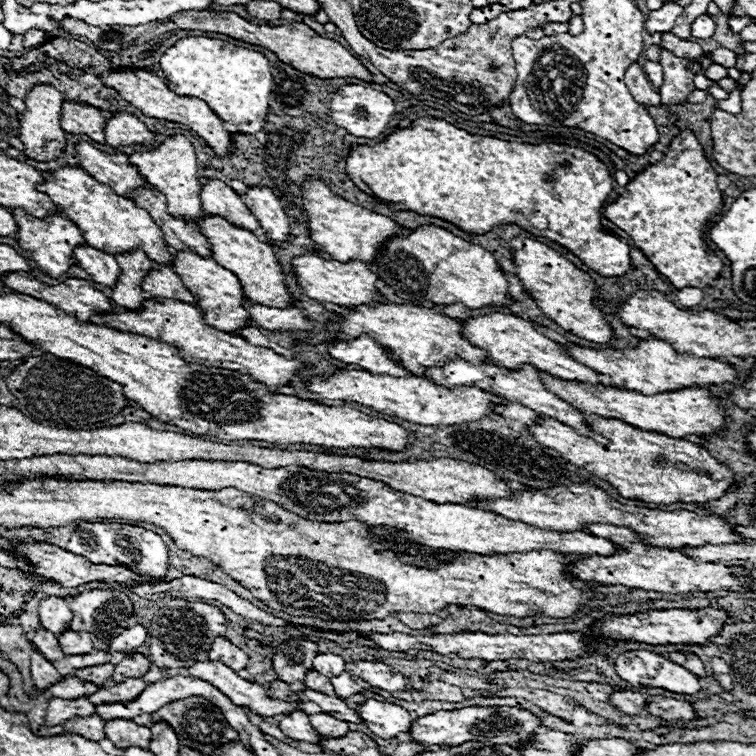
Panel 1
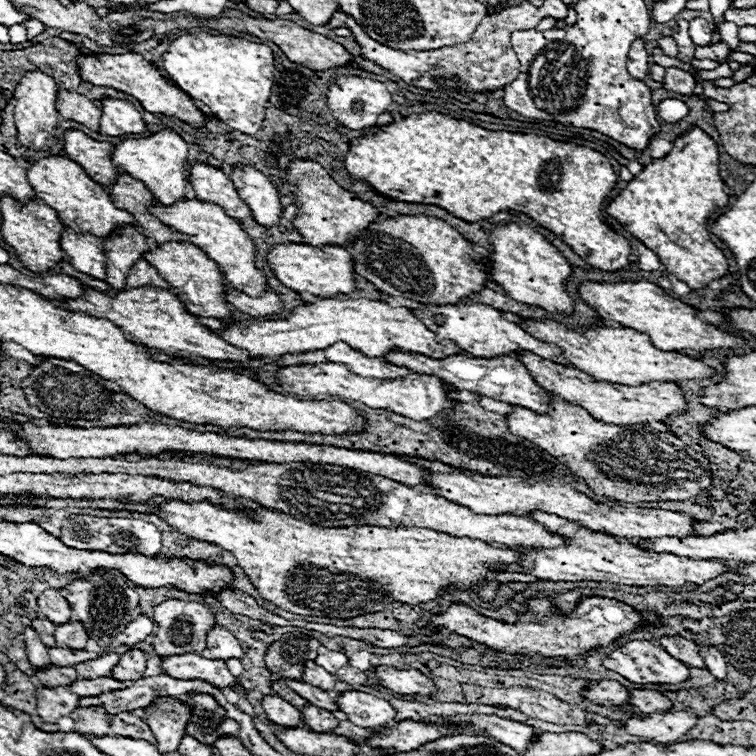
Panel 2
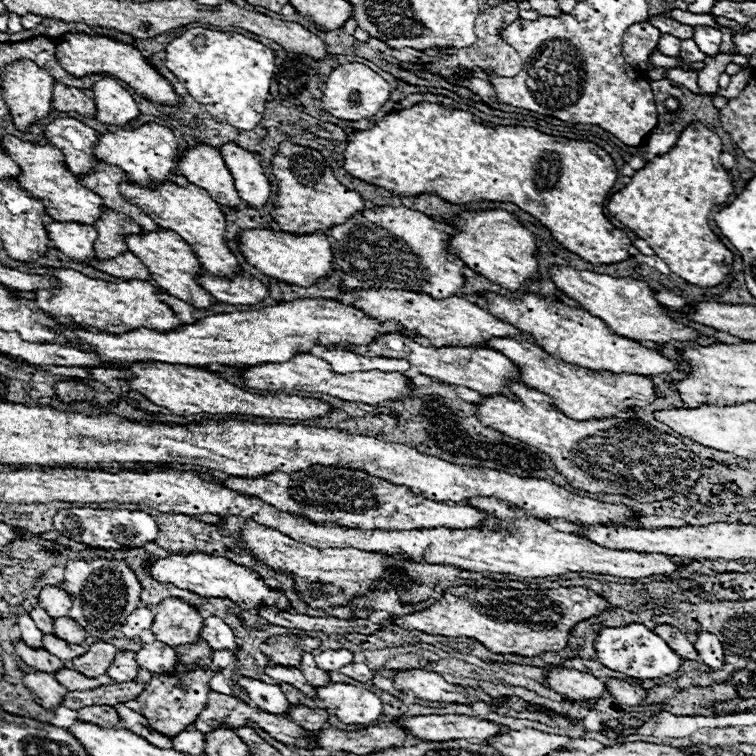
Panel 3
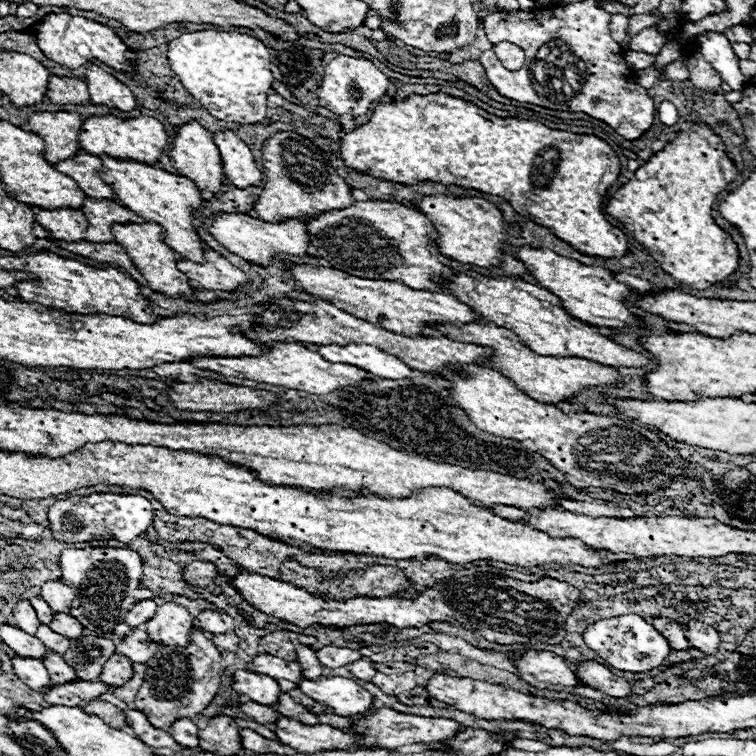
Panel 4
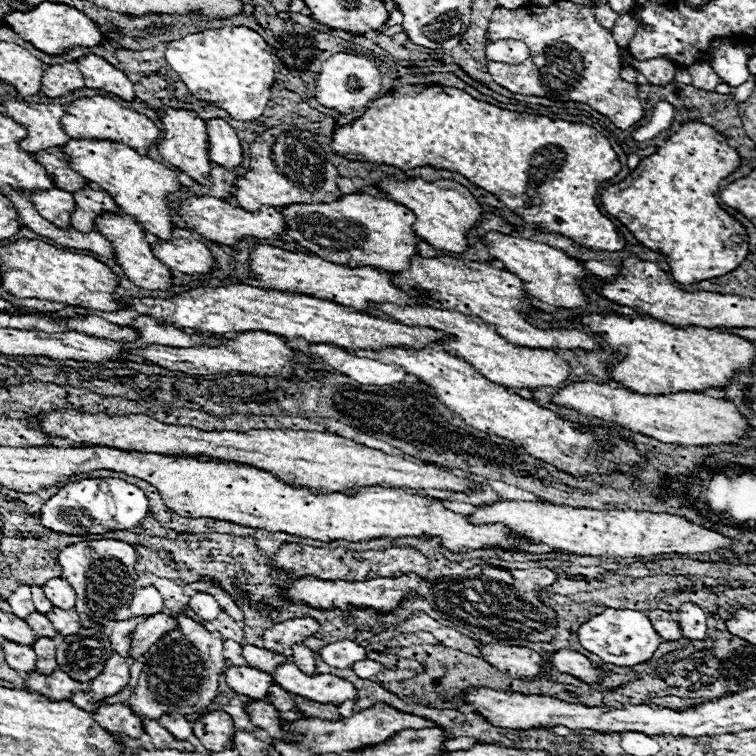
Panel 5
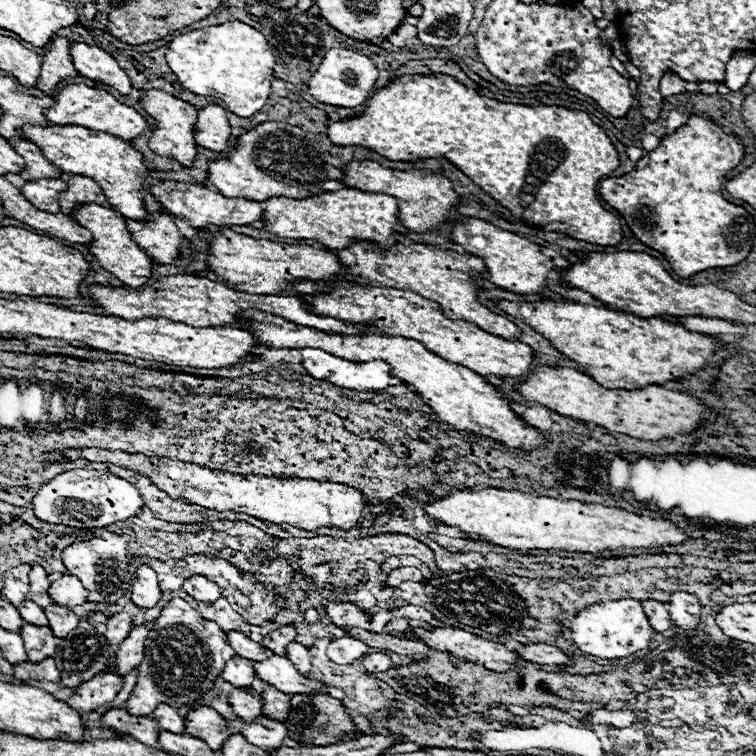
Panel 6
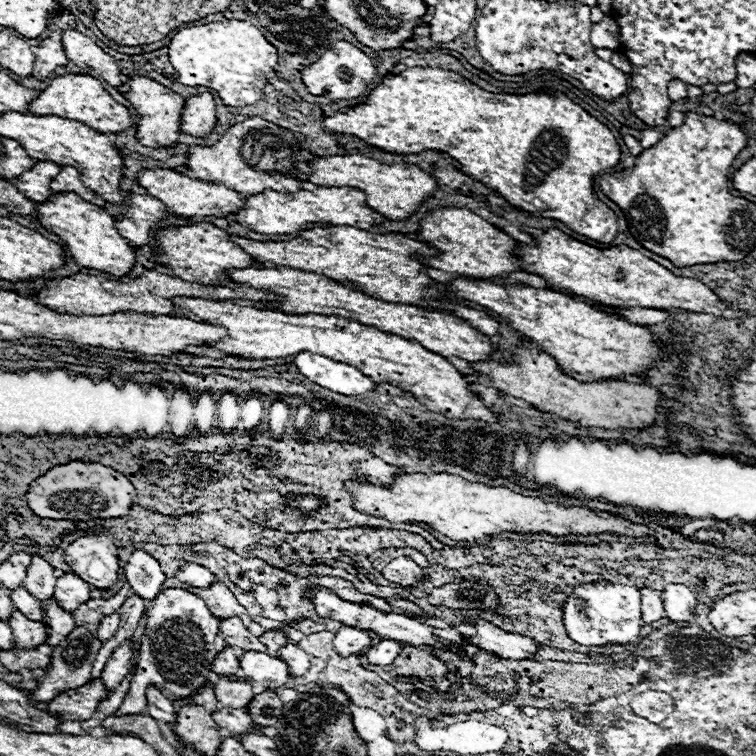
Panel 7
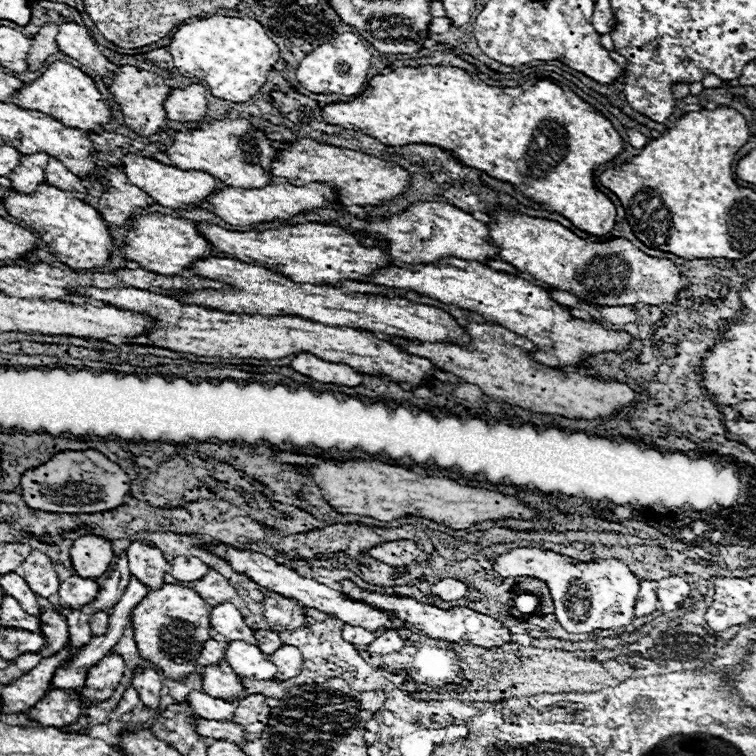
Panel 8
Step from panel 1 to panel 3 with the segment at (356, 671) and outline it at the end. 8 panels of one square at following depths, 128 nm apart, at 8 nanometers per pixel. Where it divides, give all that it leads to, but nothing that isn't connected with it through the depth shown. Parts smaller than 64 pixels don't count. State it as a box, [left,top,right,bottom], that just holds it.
[394,670,492,704]

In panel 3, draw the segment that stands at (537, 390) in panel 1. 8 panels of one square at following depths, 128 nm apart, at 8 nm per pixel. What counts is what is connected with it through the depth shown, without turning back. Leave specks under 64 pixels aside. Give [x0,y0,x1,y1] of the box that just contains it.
[348,334,518,394]

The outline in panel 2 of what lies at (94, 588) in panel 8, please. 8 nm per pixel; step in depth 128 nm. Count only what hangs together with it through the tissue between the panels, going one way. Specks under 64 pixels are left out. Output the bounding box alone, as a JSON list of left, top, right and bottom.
[38,588,70,624]

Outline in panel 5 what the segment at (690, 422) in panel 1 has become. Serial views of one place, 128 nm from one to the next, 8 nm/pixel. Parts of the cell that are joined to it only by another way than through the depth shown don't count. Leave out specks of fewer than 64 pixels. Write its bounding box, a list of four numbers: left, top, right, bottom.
[372,304,568,388]

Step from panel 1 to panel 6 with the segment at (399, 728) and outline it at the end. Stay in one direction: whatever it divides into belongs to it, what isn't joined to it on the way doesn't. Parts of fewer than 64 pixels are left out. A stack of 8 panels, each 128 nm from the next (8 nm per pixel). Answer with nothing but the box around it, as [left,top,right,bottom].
[254,654,324,694]

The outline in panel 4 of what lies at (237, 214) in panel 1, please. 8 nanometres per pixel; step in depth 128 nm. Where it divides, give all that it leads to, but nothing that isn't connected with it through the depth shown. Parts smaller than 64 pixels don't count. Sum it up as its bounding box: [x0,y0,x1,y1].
[170,120,224,194]

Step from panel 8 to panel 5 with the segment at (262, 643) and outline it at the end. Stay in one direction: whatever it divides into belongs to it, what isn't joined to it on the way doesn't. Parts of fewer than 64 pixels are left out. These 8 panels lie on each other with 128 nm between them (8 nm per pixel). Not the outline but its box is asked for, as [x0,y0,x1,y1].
[264,618,320,658]

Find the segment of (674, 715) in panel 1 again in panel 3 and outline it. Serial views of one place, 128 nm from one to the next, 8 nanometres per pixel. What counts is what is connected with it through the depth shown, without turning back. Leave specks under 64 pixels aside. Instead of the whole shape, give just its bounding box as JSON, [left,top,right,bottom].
[604,678,646,706]

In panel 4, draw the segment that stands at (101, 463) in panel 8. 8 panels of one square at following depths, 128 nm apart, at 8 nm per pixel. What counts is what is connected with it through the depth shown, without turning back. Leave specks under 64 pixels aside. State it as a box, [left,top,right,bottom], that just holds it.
[48,494,152,542]

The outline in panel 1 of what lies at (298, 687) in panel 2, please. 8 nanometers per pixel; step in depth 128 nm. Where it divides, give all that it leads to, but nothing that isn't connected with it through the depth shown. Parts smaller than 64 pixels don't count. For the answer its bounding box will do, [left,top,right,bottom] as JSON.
[300,688,360,724]

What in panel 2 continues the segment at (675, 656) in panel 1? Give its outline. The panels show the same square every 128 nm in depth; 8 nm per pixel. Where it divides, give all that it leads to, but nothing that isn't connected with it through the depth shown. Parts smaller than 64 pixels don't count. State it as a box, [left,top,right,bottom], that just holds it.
[658,636,704,668]

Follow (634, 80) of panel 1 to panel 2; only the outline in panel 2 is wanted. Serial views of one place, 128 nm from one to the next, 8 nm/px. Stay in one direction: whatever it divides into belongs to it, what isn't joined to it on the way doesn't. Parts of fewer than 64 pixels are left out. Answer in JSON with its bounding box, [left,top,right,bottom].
[628,38,650,78]

